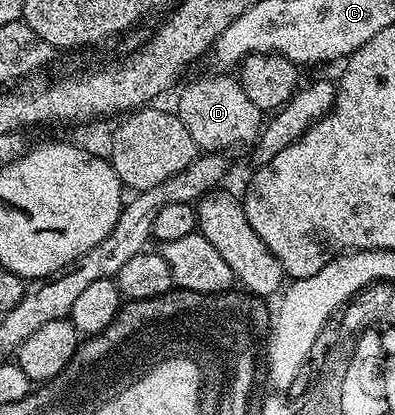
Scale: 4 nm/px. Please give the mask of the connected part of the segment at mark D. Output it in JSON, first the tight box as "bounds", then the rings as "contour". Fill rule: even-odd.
{"bounds":[175,74,263,153],"contour":[[[221,74],[225,76],[205,76],[198,84],[189,84],[181,92],[181,97],[177,100],[177,108],[175,114],[183,122],[183,126],[187,126],[187,134],[191,134],[191,138],[196,142],[198,149],[205,152],[224,153],[225,148],[233,148],[236,144],[252,145],[260,136],[263,127],[263,114],[255,106],[255,102],[251,102],[251,98],[247,98],[247,94],[243,90],[240,79],[231,77],[229,74]]]}

